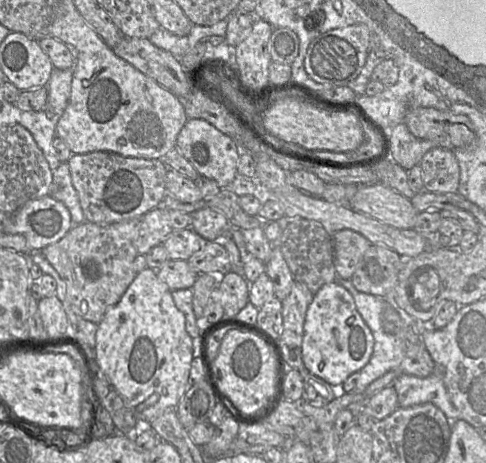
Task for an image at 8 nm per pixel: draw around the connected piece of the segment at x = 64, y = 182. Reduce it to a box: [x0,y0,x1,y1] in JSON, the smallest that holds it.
[50,162,86,225]

